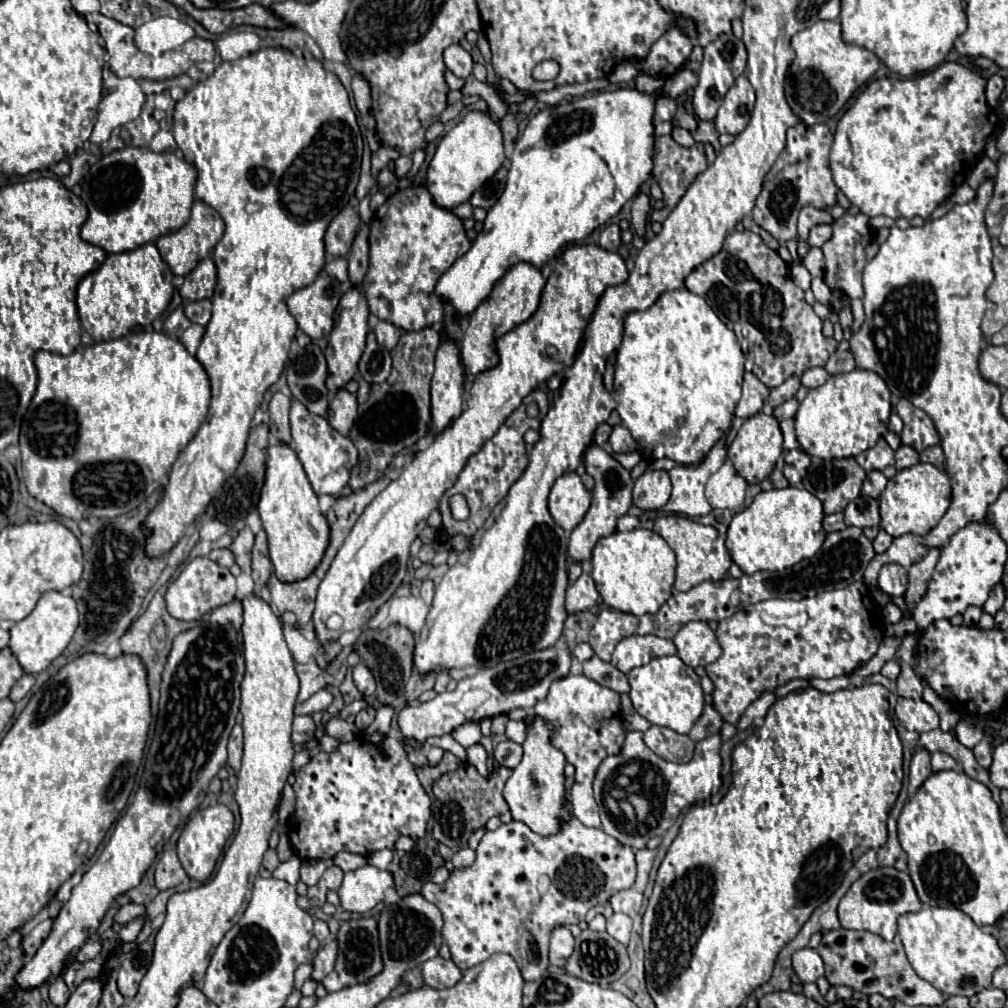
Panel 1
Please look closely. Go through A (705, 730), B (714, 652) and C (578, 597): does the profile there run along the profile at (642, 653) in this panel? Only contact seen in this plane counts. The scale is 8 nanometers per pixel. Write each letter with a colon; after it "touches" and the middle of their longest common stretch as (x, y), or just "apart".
A: apart
B: touches (675, 646)
C: apart

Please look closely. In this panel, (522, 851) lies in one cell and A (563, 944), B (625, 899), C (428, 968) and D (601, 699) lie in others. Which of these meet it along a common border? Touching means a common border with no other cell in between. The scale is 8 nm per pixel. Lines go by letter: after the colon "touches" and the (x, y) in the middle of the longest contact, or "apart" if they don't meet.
A: touches (549, 941)
B: touches (617, 892)
C: touches (456, 965)
D: touches (576, 816)

